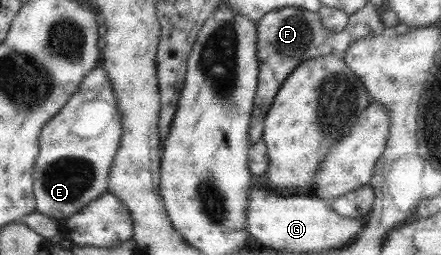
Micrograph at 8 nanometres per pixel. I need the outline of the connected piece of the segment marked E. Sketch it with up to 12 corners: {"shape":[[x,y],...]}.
{"shape":[[103,65],[40,131],[36,209],[99,199],[124,129]]}

